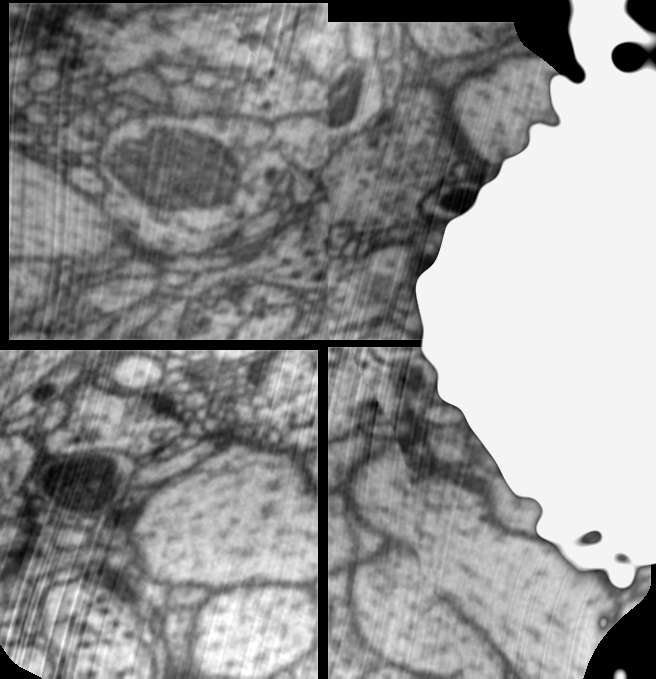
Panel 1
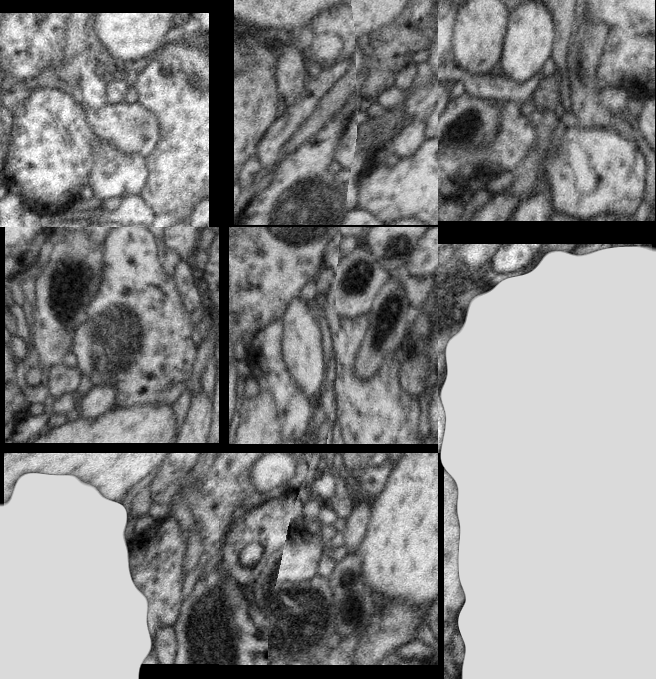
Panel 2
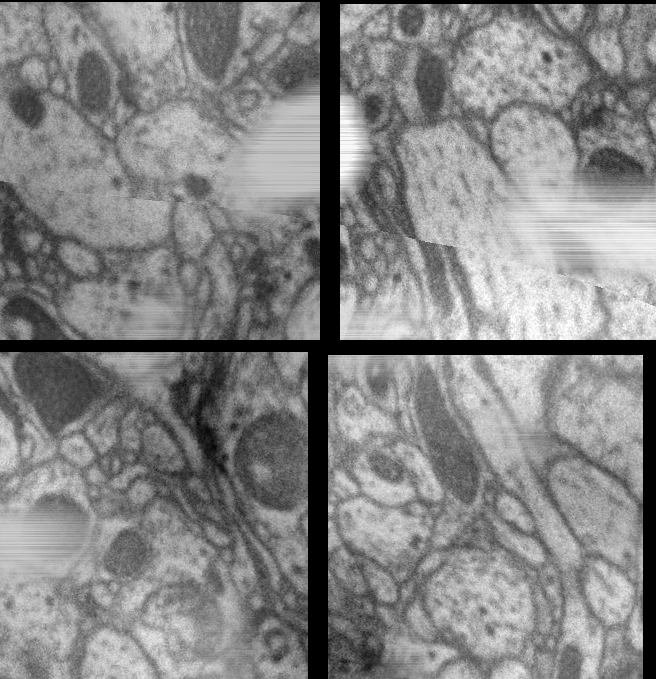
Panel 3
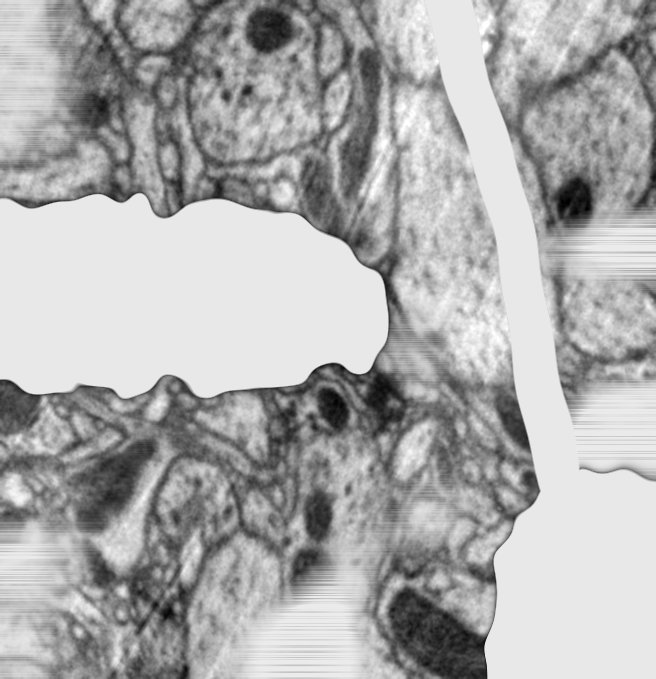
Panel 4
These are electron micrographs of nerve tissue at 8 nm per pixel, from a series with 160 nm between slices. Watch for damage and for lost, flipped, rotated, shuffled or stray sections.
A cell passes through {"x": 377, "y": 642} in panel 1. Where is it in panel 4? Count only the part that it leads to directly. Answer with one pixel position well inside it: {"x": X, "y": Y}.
{"x": 594, "y": 141}

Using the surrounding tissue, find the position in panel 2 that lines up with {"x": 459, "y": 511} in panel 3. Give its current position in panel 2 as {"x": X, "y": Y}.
{"x": 459, "y": 213}

